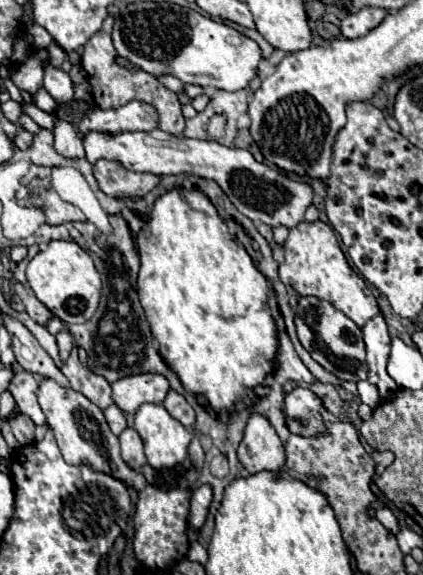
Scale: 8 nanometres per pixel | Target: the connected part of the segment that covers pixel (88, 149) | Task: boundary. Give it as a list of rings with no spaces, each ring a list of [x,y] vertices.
[[[161,130],[151,132],[121,132],[121,134],[99,134],[91,132],[83,138],[85,158],[95,164],[101,158],[119,160],[133,172],[151,172],[157,176],[165,174],[193,174],[199,178],[213,180],[221,186],[233,206],[251,220],[269,224],[271,228],[287,226],[295,228],[303,222],[305,210],[311,206],[313,190],[309,184],[295,182],[279,170],[259,164],[249,150],[227,148],[215,140],[191,140],[175,138]]]

